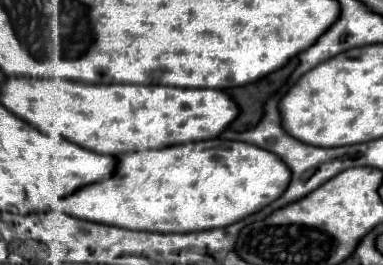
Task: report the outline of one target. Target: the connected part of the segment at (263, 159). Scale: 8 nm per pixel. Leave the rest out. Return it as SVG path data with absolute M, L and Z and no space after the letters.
M211 139L183 143L177 147L163 147L157 151L135 151L127 155L117 155L117 175L113 175L113 179L105 179L105 183L93 183L93 187L81 187L81 191L67 195L61 201L61 211L69 213L71 217L115 225L123 229L189 233L227 227L235 221L241 221L275 201L287 189L287 185L289 167L271 151L249 143Z

